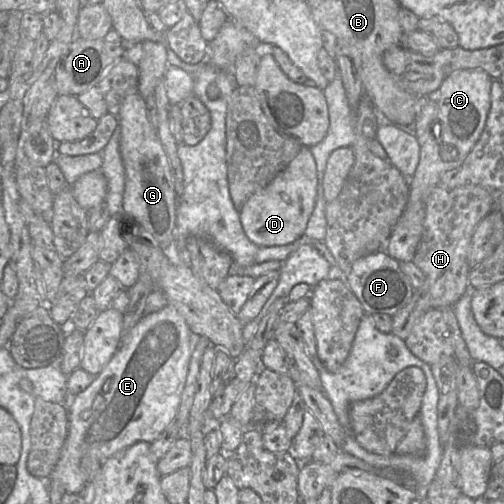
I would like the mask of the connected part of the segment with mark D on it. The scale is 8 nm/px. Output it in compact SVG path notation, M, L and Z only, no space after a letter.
M303 148L272 182L248 198L240 207L240 221L249 240L259 247L296 243L303 237L315 208L319 183L315 158L309 148Z

